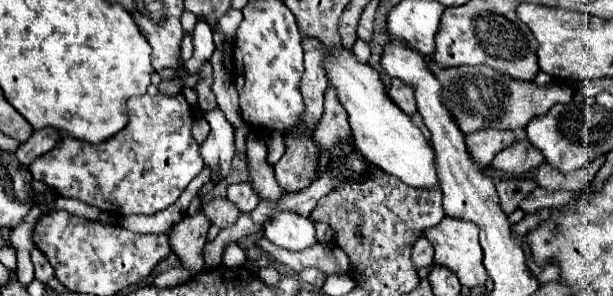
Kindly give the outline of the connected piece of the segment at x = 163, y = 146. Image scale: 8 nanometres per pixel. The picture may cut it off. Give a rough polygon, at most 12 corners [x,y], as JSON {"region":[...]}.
{"region":[[184,95],[128,99],[104,143],[28,169],[60,197],[158,213],[204,169]]}

